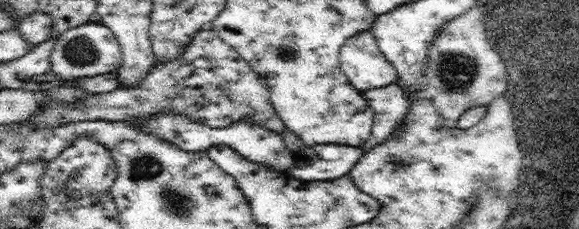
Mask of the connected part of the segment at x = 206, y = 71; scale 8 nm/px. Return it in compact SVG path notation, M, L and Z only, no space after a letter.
M206 26L192 38L190 44L186 44L180 58L154 66L138 86L120 86L108 94L88 94L86 100L72 106L46 102L44 110L34 114L34 118L24 124L34 124L38 128L56 128L86 120L134 124L134 120L150 120L150 116L160 112L178 112L188 116L190 122L204 124L214 130L228 128L240 120L250 120L264 130L284 134L286 128L270 106L268 90L266 80L256 74L244 62L244 58L232 50L230 44L226 44L212 28Z

